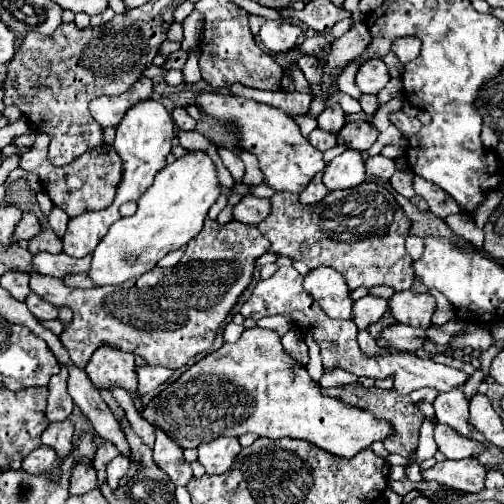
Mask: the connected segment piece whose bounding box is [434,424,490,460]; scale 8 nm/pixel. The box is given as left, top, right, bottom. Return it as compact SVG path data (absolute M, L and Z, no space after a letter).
M438 424L434 428L434 440L438 444L438 450L448 458L448 460L460 460L460 458L472 458L476 454L482 454L490 450L486 444L460 436L456 430L448 428L446 424Z

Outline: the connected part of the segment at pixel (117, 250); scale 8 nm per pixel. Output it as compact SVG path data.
M188 152L176 162L164 166L156 174L154 184L140 196L136 214L116 220L96 246L88 272L94 286L124 284L130 278L138 278L152 270L168 252L186 246L200 232L200 226L218 194L216 170L204 152Z

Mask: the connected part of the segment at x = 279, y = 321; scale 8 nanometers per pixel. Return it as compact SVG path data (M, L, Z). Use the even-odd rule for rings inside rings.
M274 315L258 320L257 326L273 330L278 333L280 337L283 337L290 329L290 320L284 316Z

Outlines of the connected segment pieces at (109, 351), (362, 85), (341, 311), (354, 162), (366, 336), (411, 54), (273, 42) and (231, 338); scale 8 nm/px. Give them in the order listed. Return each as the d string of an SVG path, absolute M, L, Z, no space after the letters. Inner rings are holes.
M104 344L92 354L86 372L96 388L108 388L110 384L118 384L132 394L138 386L134 366L136 364L132 352L124 352L116 346Z
M380 58L368 60L356 74L356 84L364 94L378 94L388 84L388 80L388 66Z
M318 266L304 276L304 290L320 304L320 308L332 318L350 318L352 300L344 278L326 266Z
M346 150L328 162L322 182L328 190L346 190L364 182L364 160L362 152Z
M368 330L358 332L358 344L360 344L362 352L366 352L366 354L374 354L374 352L378 352L378 350L380 350L380 346L376 344L374 336L372 336Z
M414 36L398 38L398 40L392 44L392 52L398 56L398 60L400 60L402 64L408 64L408 62L416 60L418 54L420 54L420 48L422 48L422 40L420 40L420 38L414 38Z
M266 20L260 28L262 44L272 52L288 52L296 46L296 38L302 34L300 26L280 22L280 20Z
M228 322L228 324L224 326L222 338L224 338L224 342L236 342L242 332L244 332L244 326L238 326L238 324L234 324L234 322Z

